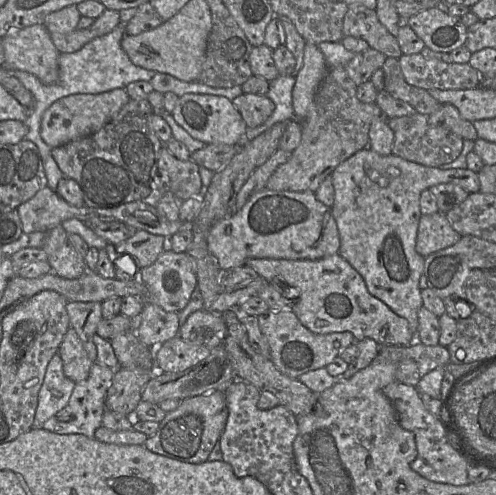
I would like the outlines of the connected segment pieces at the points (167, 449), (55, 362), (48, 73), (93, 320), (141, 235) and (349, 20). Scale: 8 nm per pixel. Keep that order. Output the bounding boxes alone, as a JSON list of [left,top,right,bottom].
[[145,390,228,463],[33,353,75,428],[2,24,60,85],[67,302,103,362],[116,230,168,268],[343,5,402,57]]

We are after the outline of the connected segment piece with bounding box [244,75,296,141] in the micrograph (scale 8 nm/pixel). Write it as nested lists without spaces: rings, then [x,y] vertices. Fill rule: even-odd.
[[[290,75],[279,76],[269,82],[267,96],[275,104],[275,110],[262,125],[255,128],[247,128],[244,141],[253,140],[278,122],[288,122],[295,118],[292,97],[295,81],[296,78]]]

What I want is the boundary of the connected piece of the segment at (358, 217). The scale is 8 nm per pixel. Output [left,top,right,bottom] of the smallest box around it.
[331,147,480,335]

